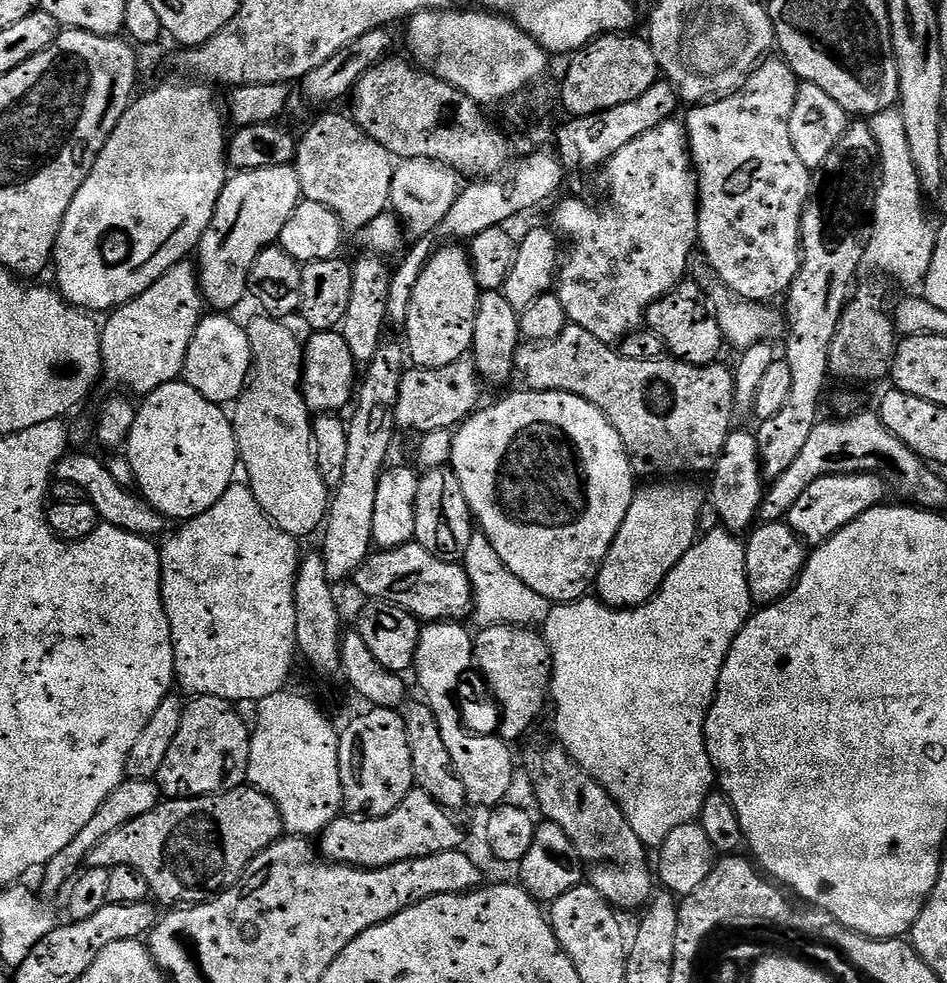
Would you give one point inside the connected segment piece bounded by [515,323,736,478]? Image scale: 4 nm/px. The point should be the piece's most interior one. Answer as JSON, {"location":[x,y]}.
{"location":[672,417]}

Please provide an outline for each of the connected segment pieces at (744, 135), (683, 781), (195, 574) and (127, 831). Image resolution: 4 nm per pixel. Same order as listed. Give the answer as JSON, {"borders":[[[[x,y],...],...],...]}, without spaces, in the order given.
{"borders":[[[[768,58],[761,63],[760,67],[753,72],[752,77],[743,86],[729,96],[709,99],[707,102],[697,103],[688,112],[686,127],[688,129],[688,149],[692,151],[692,162],[696,169],[698,181],[698,199],[700,202],[700,234],[698,237],[699,247],[704,248],[709,264],[716,271],[717,276],[729,288],[733,297],[742,300],[752,300],[755,304],[768,304],[776,302],[776,299],[783,297],[791,288],[792,283],[800,272],[802,263],[802,243],[800,239],[800,223],[804,218],[804,211],[810,197],[814,192],[814,180],[812,184],[813,169],[798,158],[798,150],[794,150],[794,138],[790,134],[790,118],[794,114],[794,102],[798,98],[798,90],[801,81],[792,72],[792,67],[783,58],[772,60]]],[[[718,527],[713,532],[703,533],[692,545],[692,549],[670,570],[670,574],[662,582],[662,586],[648,599],[647,604],[639,604],[636,608],[611,608],[599,598],[572,600],[568,604],[553,603],[550,614],[542,626],[544,641],[552,651],[552,683],[550,700],[556,703],[556,736],[565,752],[600,783],[614,798],[614,802],[622,810],[626,822],[638,834],[644,847],[649,850],[659,849],[666,838],[678,826],[695,821],[699,817],[702,806],[709,792],[714,788],[714,769],[708,756],[708,746],[704,742],[704,727],[712,699],[716,696],[716,687],[722,674],[722,666],[728,657],[734,638],[748,621],[754,611],[750,586],[746,578],[745,541],[739,535],[724,531]]],[[[234,482],[206,510],[206,514],[198,514],[194,519],[181,523],[176,532],[176,536],[169,538],[160,548],[160,593],[164,599],[164,609],[170,622],[172,631],[172,645],[174,646],[174,662],[176,663],[176,680],[189,693],[189,697],[213,696],[233,702],[240,700],[251,700],[257,702],[274,694],[285,691],[288,675],[292,672],[292,659],[297,659],[298,649],[296,647],[296,631],[294,622],[296,621],[296,602],[294,600],[294,590],[296,589],[296,575],[300,569],[302,551],[298,545],[297,537],[283,532],[272,519],[264,513],[258,498],[254,498],[251,488],[247,483]]],[[[241,786],[222,792],[219,796],[192,796],[188,800],[165,799],[150,814],[134,818],[126,826],[106,834],[94,850],[90,850],[86,864],[88,868],[130,866],[142,874],[148,883],[148,891],[168,906],[191,906],[203,904],[205,900],[221,893],[235,884],[246,866],[262,850],[266,850],[285,835],[279,806],[266,794],[251,786]]]]}

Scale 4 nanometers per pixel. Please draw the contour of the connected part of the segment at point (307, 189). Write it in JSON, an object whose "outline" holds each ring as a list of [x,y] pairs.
{"outline":[[[324,116],[308,128],[308,133],[299,139],[294,165],[299,176],[303,199],[318,202],[338,214],[345,229],[355,230],[374,222],[378,214],[389,211],[392,198],[392,179],[396,173],[396,164],[392,153],[386,151],[374,138],[370,138],[356,125],[355,120],[344,116]]]}

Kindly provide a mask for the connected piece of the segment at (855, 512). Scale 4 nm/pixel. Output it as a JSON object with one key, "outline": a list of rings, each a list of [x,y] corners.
{"outline":[[[855,472],[852,476],[823,476],[818,478],[818,482],[810,482],[810,486],[802,490],[798,502],[790,506],[786,522],[805,545],[822,545],[834,538],[838,530],[850,526],[850,522],[854,522],[871,508],[883,505],[884,488],[886,492],[884,477],[874,472]]]}

